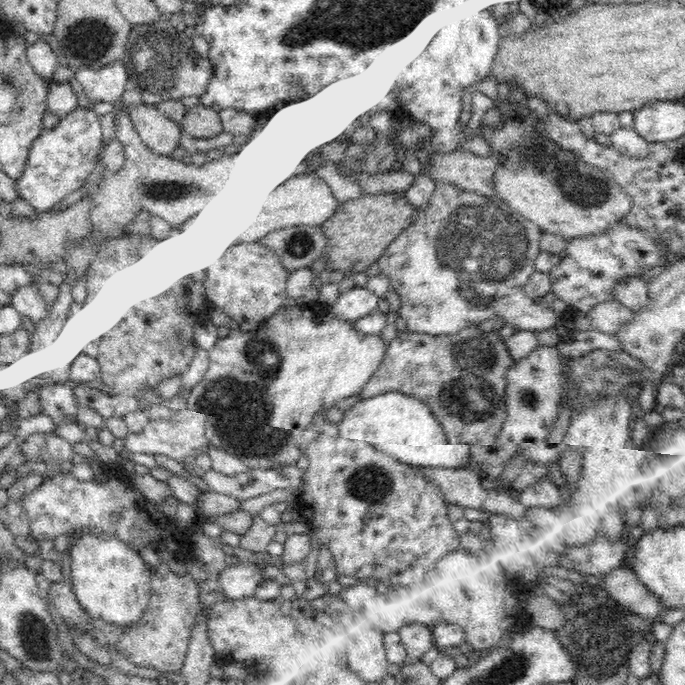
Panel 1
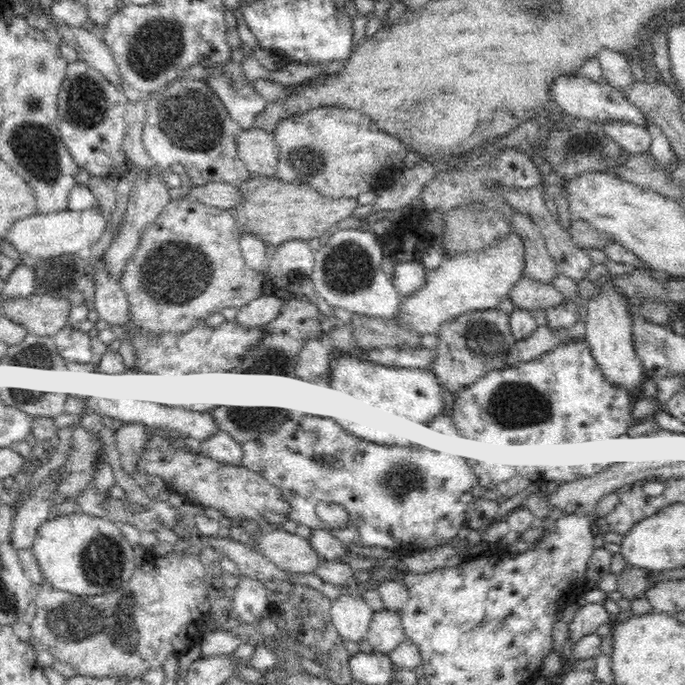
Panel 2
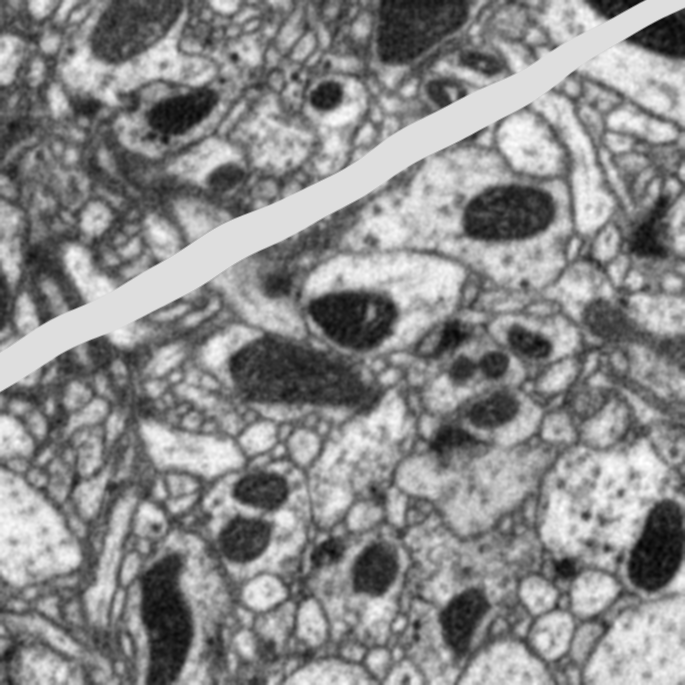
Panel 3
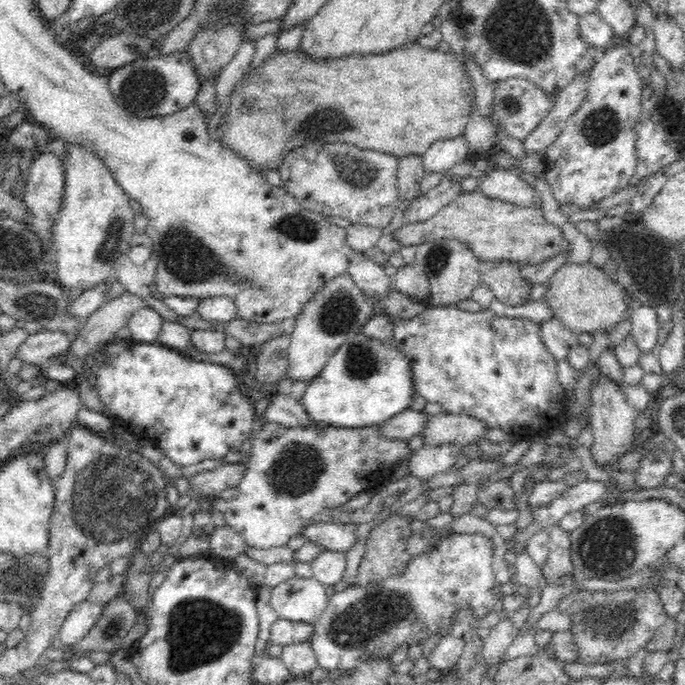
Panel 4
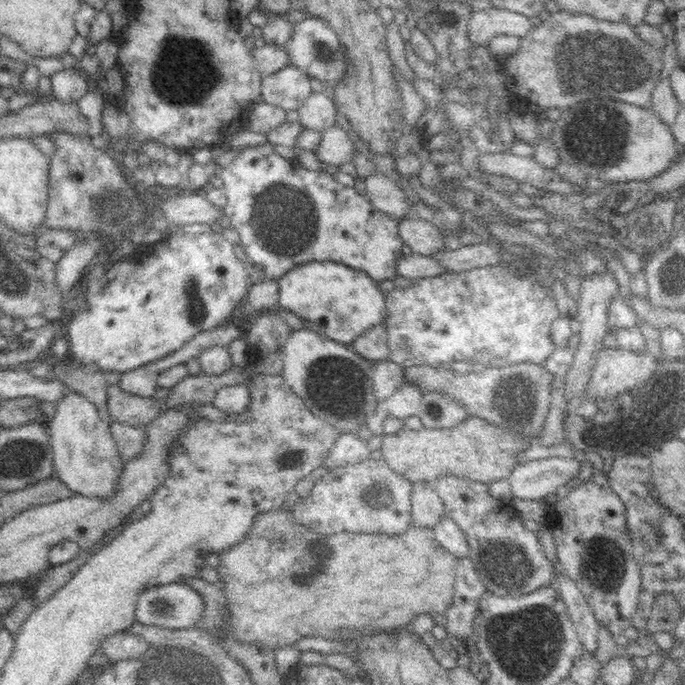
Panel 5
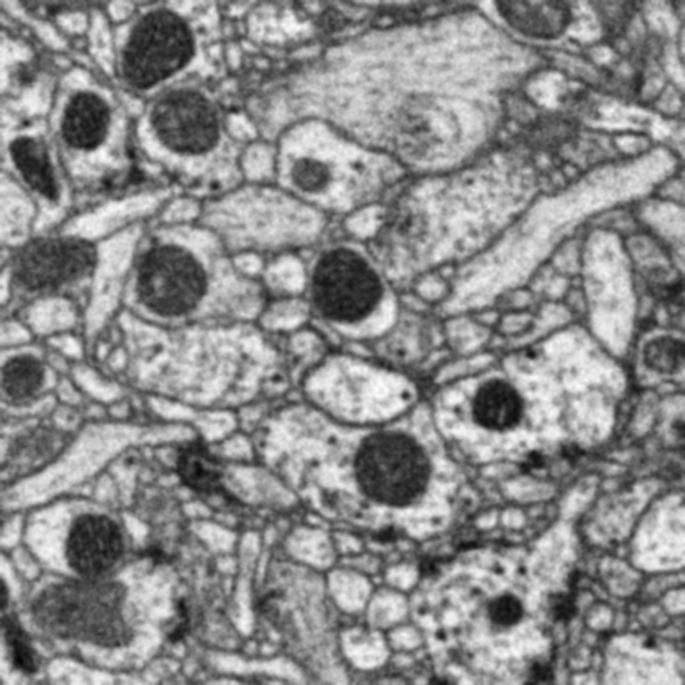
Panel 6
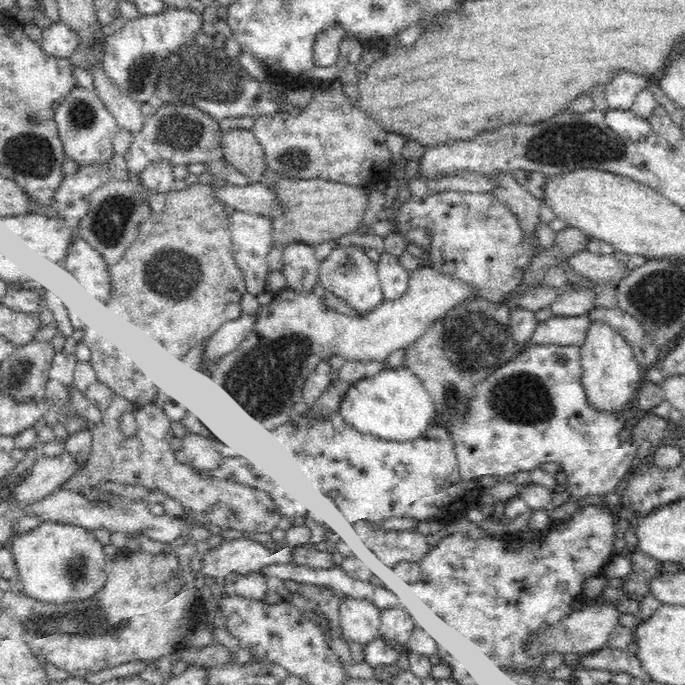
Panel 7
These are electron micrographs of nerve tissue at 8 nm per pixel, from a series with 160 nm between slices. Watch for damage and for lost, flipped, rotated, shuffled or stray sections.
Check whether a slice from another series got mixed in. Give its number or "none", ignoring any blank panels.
3

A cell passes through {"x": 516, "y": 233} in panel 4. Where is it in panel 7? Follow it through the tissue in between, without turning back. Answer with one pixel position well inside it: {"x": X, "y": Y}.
{"x": 318, "y": 211}

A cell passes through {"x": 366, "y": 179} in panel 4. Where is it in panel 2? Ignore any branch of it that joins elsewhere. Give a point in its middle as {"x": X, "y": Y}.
{"x": 341, "y": 154}

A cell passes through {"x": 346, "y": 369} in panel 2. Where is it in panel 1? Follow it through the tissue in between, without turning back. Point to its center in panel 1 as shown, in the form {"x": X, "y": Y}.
{"x": 392, "y": 427}

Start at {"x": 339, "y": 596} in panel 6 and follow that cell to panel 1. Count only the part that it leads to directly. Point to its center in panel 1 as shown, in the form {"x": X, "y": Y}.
{"x": 367, "y": 657}

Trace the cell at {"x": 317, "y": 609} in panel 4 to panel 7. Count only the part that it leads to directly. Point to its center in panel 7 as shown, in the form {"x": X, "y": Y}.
{"x": 396, "y": 627}

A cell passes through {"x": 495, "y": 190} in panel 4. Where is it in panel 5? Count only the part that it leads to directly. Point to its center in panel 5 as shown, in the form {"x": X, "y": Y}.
{"x": 536, "y": 479}

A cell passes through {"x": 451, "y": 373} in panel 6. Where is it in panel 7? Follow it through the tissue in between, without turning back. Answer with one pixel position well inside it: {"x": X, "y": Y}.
{"x": 558, "y": 330}

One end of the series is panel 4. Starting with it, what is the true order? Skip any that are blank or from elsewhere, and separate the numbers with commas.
4, 5, 6, 2, 7, 1

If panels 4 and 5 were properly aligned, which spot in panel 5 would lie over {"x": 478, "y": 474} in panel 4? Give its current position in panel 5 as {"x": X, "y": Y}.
{"x": 451, "y": 215}

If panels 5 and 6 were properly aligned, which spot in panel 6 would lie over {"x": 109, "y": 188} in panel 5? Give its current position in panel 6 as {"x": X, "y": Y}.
{"x": 577, "y": 513}

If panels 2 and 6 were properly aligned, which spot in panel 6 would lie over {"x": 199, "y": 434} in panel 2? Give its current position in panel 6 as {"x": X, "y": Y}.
{"x": 206, "y": 426}

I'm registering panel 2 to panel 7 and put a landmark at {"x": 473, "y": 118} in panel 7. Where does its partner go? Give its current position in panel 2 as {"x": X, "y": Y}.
{"x": 474, "y": 112}

